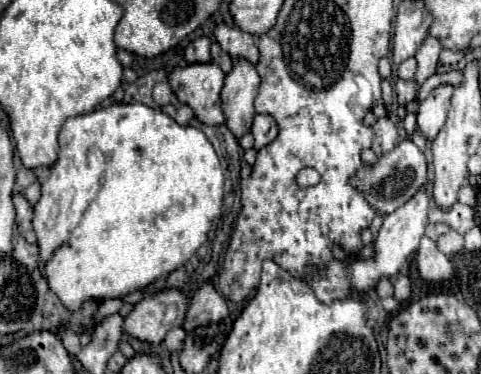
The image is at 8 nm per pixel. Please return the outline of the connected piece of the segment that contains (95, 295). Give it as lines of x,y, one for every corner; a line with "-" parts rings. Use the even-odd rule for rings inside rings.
113,103
109,107
91,111
87,115
71,117
63,123
61,133
59,133
59,157
55,165
51,167
51,175
41,183
41,199
35,203
35,215
33,215
33,229
37,235
37,245
39,245
39,263
41,271
51,287
51,291
61,299
61,303
69,311
77,311
87,299
93,301
105,301
113,297
125,297
133,291
145,289
151,285
155,279
161,275
173,273
179,269
187,259
205,243
207,233
211,229
211,223
217,215
221,215
224,200
224,173
219,165
219,157
205,137
203,131
191,127
191,125
179,125
175,123
169,115
165,115
159,109
151,109
141,103

